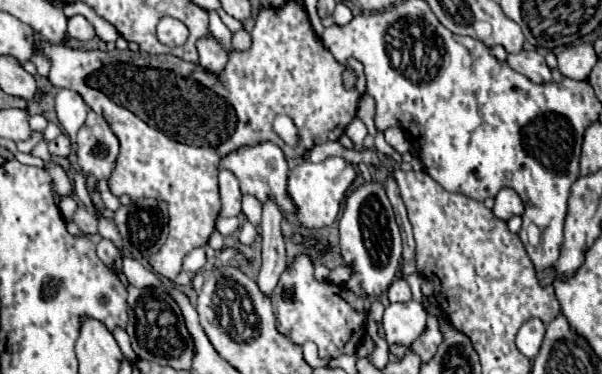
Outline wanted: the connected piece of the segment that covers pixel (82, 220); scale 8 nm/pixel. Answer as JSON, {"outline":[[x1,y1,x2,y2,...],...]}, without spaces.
{"outline":[[85,207,77,209,77,213,73,217,73,223,77,223,77,227,85,235,95,235,97,233,97,217,95,217,95,213,89,213]]}

